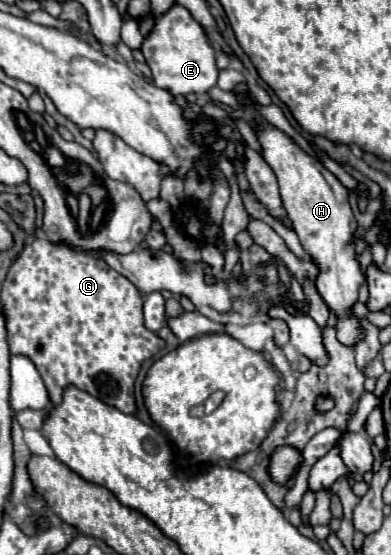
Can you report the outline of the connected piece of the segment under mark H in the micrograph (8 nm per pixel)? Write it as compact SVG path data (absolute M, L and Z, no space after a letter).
M262 127L256 129L256 135L264 149L264 161L278 177L284 209L288 211L294 231L304 251L318 267L316 289L330 313L336 315L336 337L342 345L354 347L364 339L364 327L360 325L360 319L352 315L352 307L358 301L358 289L364 283L364 273L354 251L354 233L358 223L348 201L350 191L322 163L306 155L284 131Z

